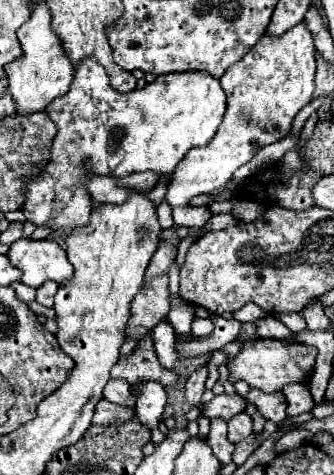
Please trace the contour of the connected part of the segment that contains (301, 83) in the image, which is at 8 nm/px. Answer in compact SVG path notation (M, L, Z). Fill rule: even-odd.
M305 20L281 36L263 34L247 56L221 76L221 88L227 94L225 118L213 140L207 146L191 148L169 174L165 202L171 208L187 206L193 196L211 194L225 186L235 170L249 162L257 150L285 138L295 114L311 102L315 68L315 44Z

